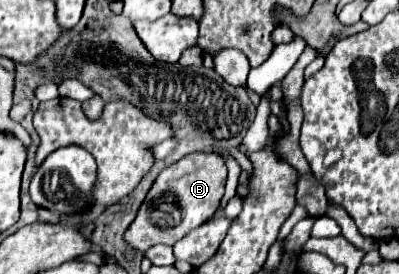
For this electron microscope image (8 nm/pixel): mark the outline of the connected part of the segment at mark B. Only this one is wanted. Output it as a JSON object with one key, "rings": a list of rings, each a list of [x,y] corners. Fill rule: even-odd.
{"rings":[[[192,153],[180,159],[180,163],[164,169],[158,175],[156,185],[148,191],[148,197],[142,203],[132,227],[126,231],[128,245],[140,251],[146,251],[158,243],[174,245],[188,231],[206,223],[220,207],[227,176],[226,164],[216,153]]]}

